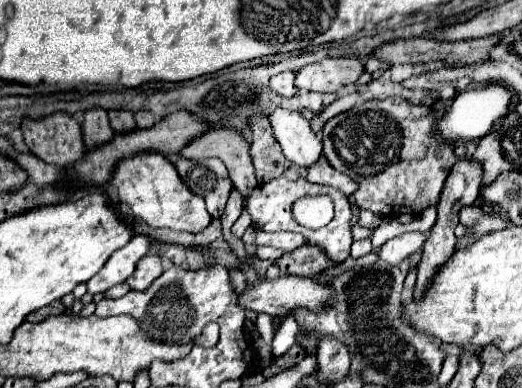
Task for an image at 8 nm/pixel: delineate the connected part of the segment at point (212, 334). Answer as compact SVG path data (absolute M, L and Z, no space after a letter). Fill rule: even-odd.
M209 323L209 325L203 329L203 333L195 339L195 343L203 345L203 347L213 347L213 345L217 343L217 337L219 337L219 333L217 333L217 323Z

